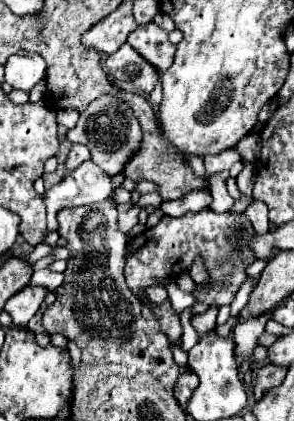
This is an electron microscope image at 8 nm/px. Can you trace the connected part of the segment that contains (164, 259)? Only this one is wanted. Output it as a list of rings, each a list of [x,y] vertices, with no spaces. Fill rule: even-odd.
[[[205,208],[197,214],[185,214],[181,218],[163,216],[155,228],[145,230],[143,234],[139,234],[137,238],[129,242],[127,264],[125,264],[127,284],[155,312],[157,320],[161,322],[161,330],[167,334],[167,338],[171,342],[177,342],[181,338],[183,328],[171,308],[171,302],[165,302],[163,306],[151,304],[145,296],[145,288],[151,284],[161,284],[163,278],[179,276],[183,270],[191,268],[195,258],[201,256],[209,270],[211,282],[205,284],[209,288],[197,286],[197,292],[195,292],[197,300],[205,302],[207,306],[231,304],[237,290],[247,280],[245,268],[253,262],[253,254],[249,252],[249,244],[253,238],[255,238],[255,230],[243,214],[233,214],[233,212],[215,214],[209,208]]]

